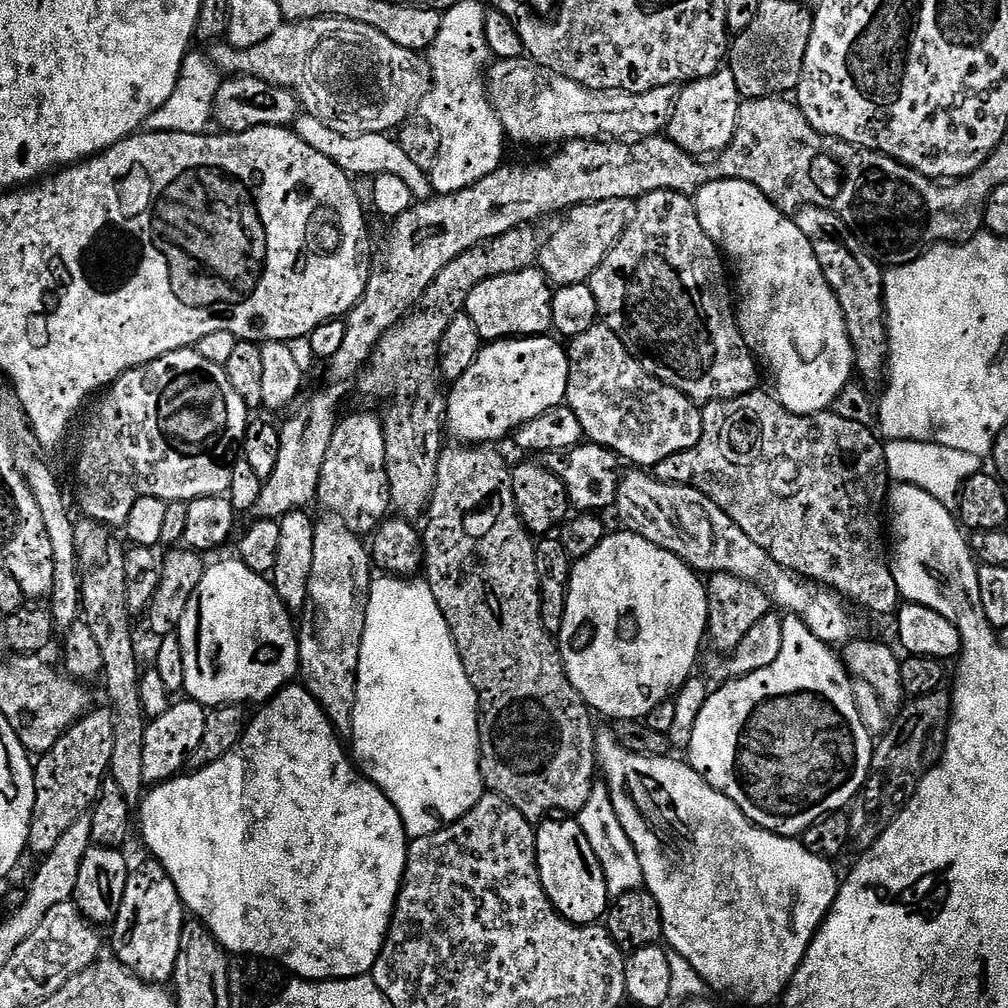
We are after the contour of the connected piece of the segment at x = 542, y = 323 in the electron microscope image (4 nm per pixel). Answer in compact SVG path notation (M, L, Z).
M533 266L526 270L518 270L514 274L502 274L494 278L486 278L486 282L478 282L474 290L470 290L470 298L466 298L464 312L474 322L481 341L495 342L511 340L526 336L542 336L553 331L552 327L552 294L554 288L547 276L539 267Z

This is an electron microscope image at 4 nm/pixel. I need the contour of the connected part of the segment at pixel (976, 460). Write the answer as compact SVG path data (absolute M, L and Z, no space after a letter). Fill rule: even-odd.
M889 440L884 444L884 457L889 477L896 484L909 484L926 490L942 506L959 509L960 491L964 483L982 470L981 457L966 454L963 450L950 450L950 446L938 446L930 442L910 442L909 440Z

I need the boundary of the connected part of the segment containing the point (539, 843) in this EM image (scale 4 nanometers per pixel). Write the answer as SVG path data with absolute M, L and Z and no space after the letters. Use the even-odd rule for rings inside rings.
M545 818L536 834L536 865L550 902L571 924L596 924L607 917L610 897L598 854L576 818Z

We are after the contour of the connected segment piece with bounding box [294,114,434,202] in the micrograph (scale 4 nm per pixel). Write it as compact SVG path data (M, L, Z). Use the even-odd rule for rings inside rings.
M314 114L298 116L294 131L297 136L302 138L302 142L314 146L314 150L318 150L318 154L326 154L326 158L330 158L330 162L334 162L343 172L353 178L359 178L359 176L375 178L382 174L394 174L394 178L402 178L402 182L406 182L406 186L410 186L410 194L417 201L433 199L434 191L429 173L424 172L422 166L417 166L406 155L406 150L402 150L399 139L393 138L391 135L382 132L358 134L357 136L338 134L338 130L330 130L330 126L326 126L326 122L322 122Z

